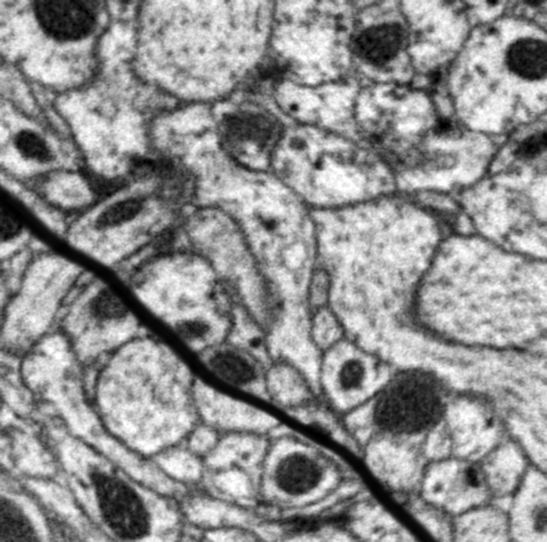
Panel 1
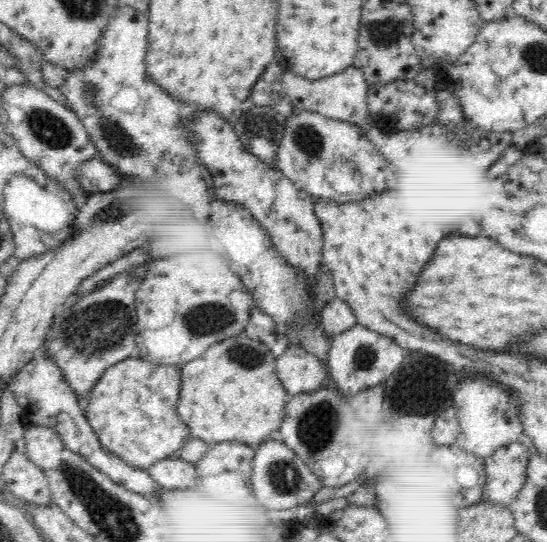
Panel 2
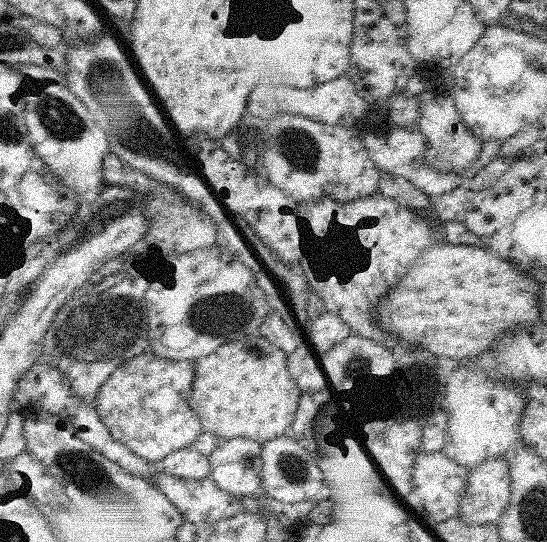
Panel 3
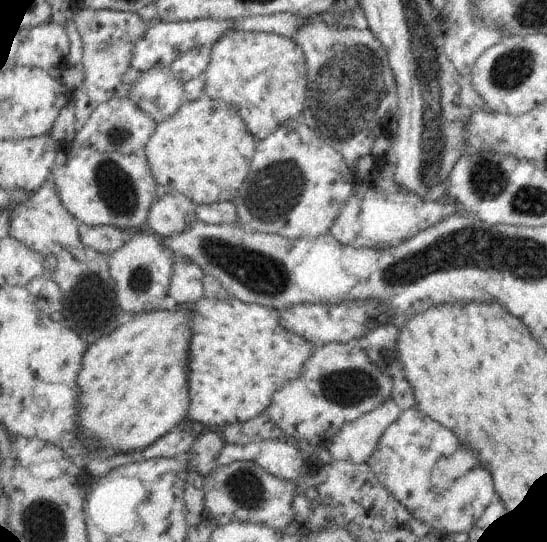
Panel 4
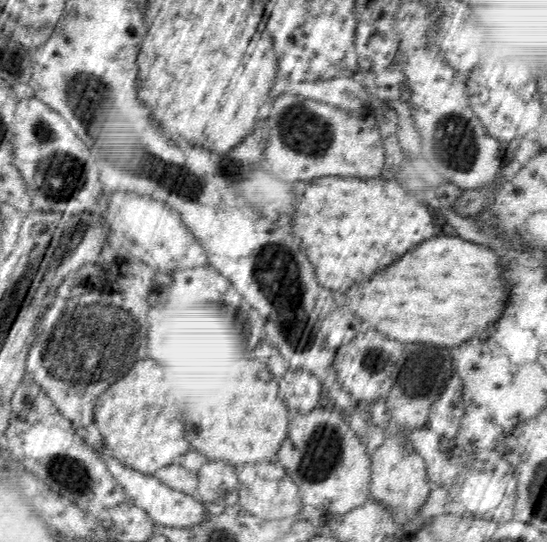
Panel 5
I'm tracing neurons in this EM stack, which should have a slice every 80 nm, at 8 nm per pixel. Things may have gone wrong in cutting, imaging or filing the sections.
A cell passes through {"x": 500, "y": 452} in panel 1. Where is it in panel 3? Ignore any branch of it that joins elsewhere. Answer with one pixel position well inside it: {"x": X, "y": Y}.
{"x": 487, "y": 493}

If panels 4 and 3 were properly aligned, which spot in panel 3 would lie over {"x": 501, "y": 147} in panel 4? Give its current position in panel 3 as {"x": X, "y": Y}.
{"x": 38, "y": 181}

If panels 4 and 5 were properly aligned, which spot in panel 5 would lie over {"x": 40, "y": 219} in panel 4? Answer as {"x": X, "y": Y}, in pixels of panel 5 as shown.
{"x": 394, "y": 476}

